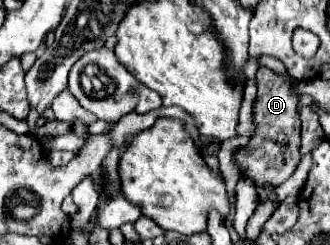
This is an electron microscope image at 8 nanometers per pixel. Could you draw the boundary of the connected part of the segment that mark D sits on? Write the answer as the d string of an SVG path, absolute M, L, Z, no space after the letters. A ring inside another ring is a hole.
M258 68L256 72L256 86L258 86L258 94L254 100L254 134L250 136L250 142L246 148L240 148L234 156L240 172L248 178L254 180L256 188L258 188L258 196L262 202L266 200L276 200L276 196L268 196L264 190L264 184L274 184L280 186L282 182L286 182L298 162L300 162L300 118L298 118L298 94L292 88L290 78L270 70L270 68ZM278 134L286 136L286 144L278 144L276 138Z

